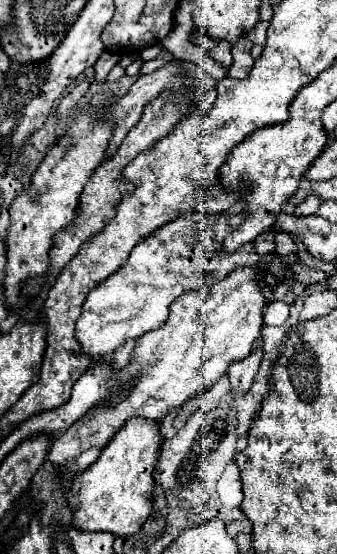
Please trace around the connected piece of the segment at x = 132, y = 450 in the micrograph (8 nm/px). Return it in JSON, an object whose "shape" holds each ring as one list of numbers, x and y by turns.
{"shape":[[128,419,114,439,102,449,100,457,74,477,68,502,74,509,74,523,78,529,110,531,116,537,128,537,142,527,152,511,152,475,160,457,160,447,164,443,164,437,160,435,160,423,162,421,152,419]]}

